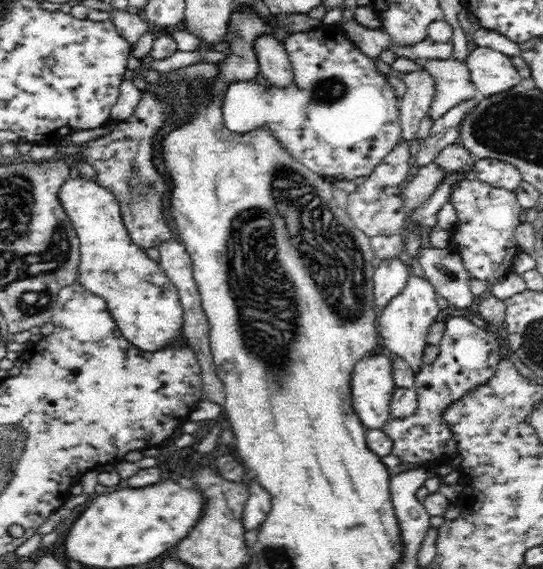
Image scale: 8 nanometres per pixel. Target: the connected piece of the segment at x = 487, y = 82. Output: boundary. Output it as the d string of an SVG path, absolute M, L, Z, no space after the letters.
M476 47L464 62L475 88L484 97L511 89L522 79L510 56L487 47Z

